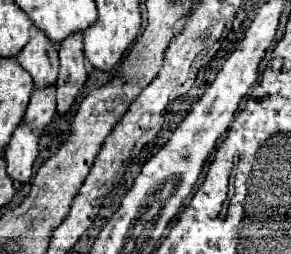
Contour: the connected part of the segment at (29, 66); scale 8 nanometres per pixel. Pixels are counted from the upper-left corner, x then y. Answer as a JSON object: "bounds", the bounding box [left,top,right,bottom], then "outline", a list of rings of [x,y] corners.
{"bounds":[16,36,58,88],"outline":[[[32,36],[24,50],[16,56],[18,64],[30,72],[34,88],[46,88],[56,84],[58,78],[58,50],[48,42],[48,38]]]}

